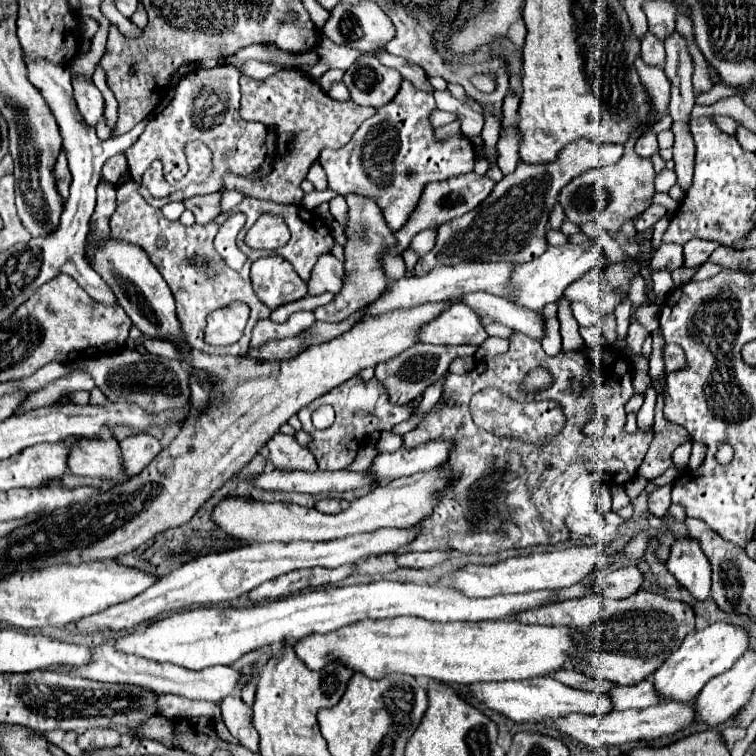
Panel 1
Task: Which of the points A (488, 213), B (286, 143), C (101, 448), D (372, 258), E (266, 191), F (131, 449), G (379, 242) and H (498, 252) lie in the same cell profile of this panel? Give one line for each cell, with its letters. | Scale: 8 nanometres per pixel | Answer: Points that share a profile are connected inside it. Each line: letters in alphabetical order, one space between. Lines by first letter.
A H
B E
C
D G
F

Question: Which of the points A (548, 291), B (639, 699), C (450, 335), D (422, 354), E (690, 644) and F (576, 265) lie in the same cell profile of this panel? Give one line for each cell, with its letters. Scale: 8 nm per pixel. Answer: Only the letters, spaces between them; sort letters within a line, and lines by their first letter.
A F
B
C
D
E

